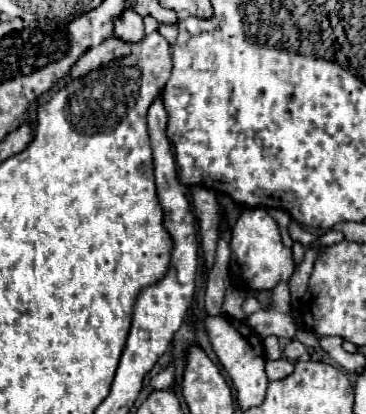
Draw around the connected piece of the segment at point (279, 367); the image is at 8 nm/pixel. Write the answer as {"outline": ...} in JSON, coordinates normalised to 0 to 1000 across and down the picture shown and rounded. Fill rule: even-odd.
{"outline":[[[768,865],[762,870],[730,870],[724,899],[735,920],[779,913],[801,894],[801,879],[790,870]],[[746,889],[746,894],[740,894]]]}

